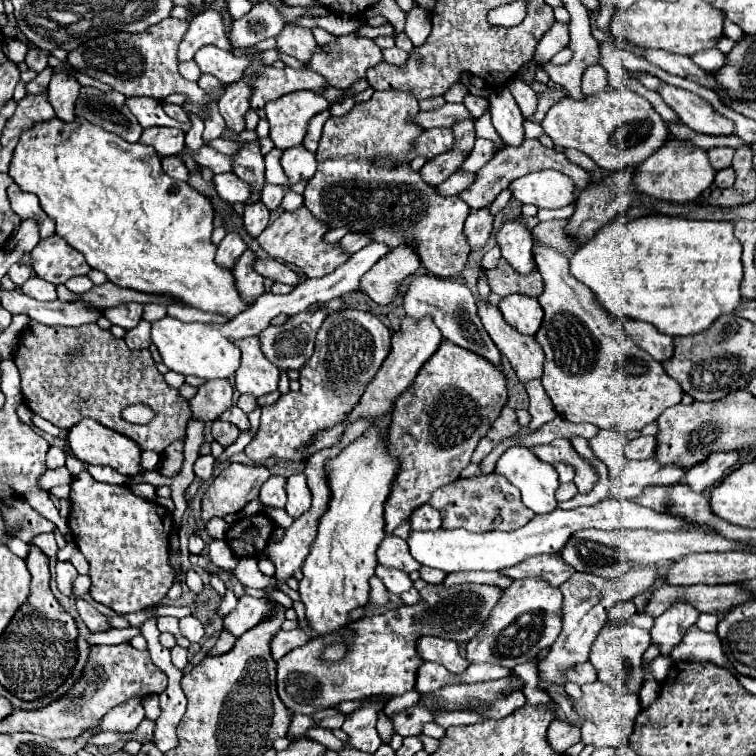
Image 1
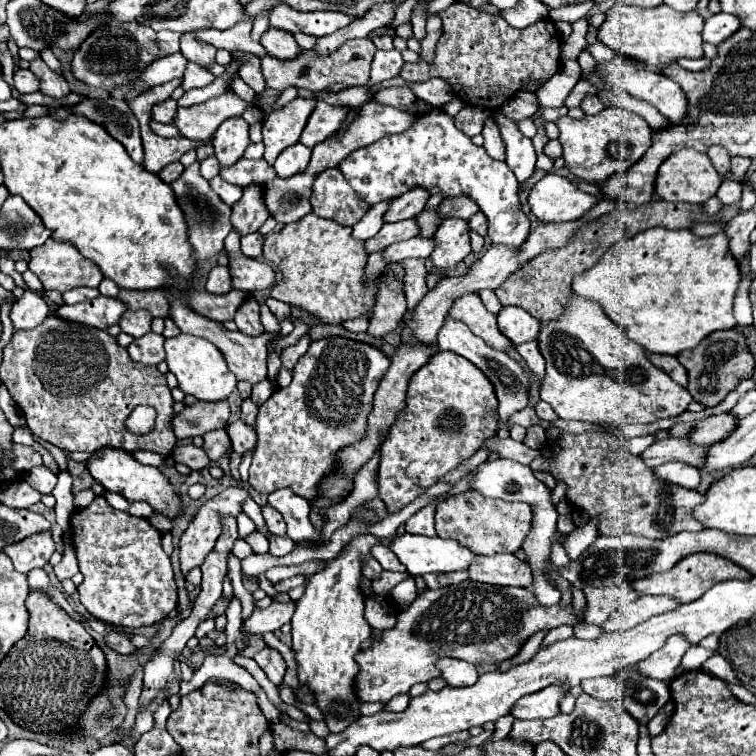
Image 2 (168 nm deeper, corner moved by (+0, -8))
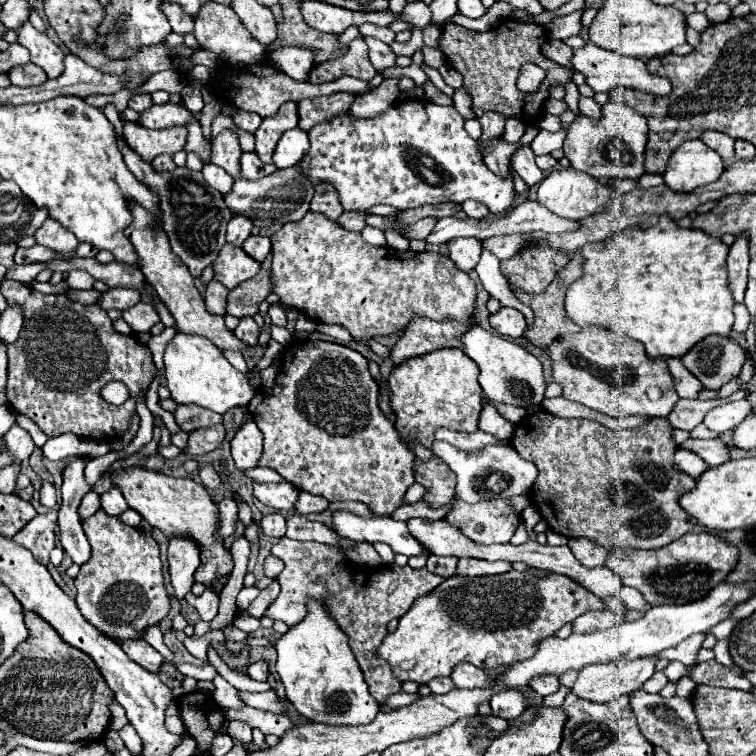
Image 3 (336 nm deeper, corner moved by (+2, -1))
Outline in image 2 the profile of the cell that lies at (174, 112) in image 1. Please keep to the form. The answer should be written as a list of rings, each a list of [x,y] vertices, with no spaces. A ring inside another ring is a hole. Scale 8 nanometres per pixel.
[[[173,98],[163,100],[159,104],[153,106],[153,120],[155,122],[163,122],[163,124],[173,124],[177,114],[177,102]]]

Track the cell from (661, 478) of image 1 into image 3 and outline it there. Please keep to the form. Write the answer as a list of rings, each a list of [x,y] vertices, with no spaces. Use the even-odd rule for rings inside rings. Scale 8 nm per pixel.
[[[679,447],[677,453],[675,453],[675,463],[677,463],[677,469],[685,471],[687,475],[691,475],[693,479],[697,479],[709,465],[705,461],[699,459],[699,455],[695,455],[693,451],[685,449],[685,447]]]

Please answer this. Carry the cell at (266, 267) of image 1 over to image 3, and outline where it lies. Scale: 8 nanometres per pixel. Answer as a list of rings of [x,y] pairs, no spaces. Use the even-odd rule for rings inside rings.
[[[227,243],[213,261],[213,279],[223,283],[227,289],[235,289],[239,283],[257,275],[259,269],[261,265],[251,259],[241,247],[233,247]]]

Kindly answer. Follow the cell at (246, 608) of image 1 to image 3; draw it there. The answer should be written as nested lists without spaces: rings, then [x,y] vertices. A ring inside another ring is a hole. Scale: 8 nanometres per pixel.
[[[281,537],[279,543],[273,545],[271,553],[275,557],[279,557],[279,559],[285,561],[285,569],[277,577],[279,585],[281,585],[281,593],[275,599],[275,603],[271,603],[271,607],[267,609],[267,615],[271,619],[279,619],[279,621],[287,623],[289,627],[295,627],[307,615],[307,601],[309,599],[323,601],[329,607],[331,617],[337,621],[337,625],[341,627],[341,631],[347,635],[349,647],[353,649],[353,653],[357,657],[357,663],[359,663],[359,667],[363,671],[365,683],[369,685],[369,693],[373,695],[373,699],[379,705],[383,705],[389,695],[399,693],[401,691],[401,681],[393,675],[391,665],[385,659],[379,657],[377,647],[379,647],[379,643],[387,635],[387,623],[391,619],[401,619],[409,611],[409,607],[413,605],[415,599],[431,593],[445,579],[429,573],[427,569],[411,569],[409,565],[399,567],[395,563],[393,565],[379,565],[379,567],[371,567],[371,569],[369,567],[355,567],[355,565],[349,565],[347,563],[347,557],[345,557],[345,553],[339,547],[323,545],[323,543],[313,543],[313,541],[293,541],[293,539],[287,539],[287,537]]]

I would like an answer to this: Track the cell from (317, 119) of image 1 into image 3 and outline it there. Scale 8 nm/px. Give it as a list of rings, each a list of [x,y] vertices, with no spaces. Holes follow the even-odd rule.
[[[333,93],[333,95],[321,95],[315,99],[303,99],[297,103],[299,107],[299,127],[309,131],[323,119],[329,119],[331,115],[341,115],[349,111],[355,95],[351,93]]]

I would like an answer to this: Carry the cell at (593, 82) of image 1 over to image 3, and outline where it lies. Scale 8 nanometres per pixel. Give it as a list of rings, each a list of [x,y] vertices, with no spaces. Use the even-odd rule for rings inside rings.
[[[579,97],[579,111],[581,111],[581,115],[591,117],[591,119],[601,117],[601,105],[595,99],[589,99],[589,97]]]

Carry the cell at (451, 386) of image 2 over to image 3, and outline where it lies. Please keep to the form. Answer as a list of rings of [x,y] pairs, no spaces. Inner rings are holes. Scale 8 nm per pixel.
[[[437,349],[427,355],[411,357],[403,361],[401,365],[393,367],[387,377],[387,387],[391,393],[391,409],[397,415],[395,427],[401,435],[401,439],[413,437],[425,447],[431,447],[433,443],[433,431],[437,427],[449,427],[457,431],[475,431],[477,421],[483,409],[483,391],[477,383],[477,367],[475,363],[461,351],[461,349]]]

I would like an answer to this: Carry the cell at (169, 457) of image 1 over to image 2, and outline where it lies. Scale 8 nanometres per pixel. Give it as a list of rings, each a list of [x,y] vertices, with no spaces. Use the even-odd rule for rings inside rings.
[[[197,400],[195,404],[187,406],[183,412],[175,416],[173,430],[177,440],[195,438],[195,436],[203,436],[205,432],[225,428],[229,416],[231,410],[227,400],[217,400],[217,402]]]

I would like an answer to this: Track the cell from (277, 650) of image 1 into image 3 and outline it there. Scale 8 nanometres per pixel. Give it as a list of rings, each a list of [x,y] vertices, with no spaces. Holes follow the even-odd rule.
[[[257,661],[257,663],[249,665],[247,673],[249,673],[249,677],[255,679],[255,681],[267,681],[267,673],[269,673],[269,669],[267,669],[267,663]]]

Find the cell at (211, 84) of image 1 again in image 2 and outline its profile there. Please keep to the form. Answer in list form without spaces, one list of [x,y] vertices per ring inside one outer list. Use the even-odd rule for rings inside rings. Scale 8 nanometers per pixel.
[[[233,90],[223,92],[221,96],[209,98],[203,104],[195,104],[189,108],[179,108],[175,116],[175,126],[189,140],[205,142],[215,134],[219,124],[229,116],[241,116],[249,106],[259,106],[261,94],[255,94],[251,102],[237,96]]]

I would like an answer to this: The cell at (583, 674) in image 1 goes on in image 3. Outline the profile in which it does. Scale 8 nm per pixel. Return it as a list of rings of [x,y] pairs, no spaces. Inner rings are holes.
[[[651,657],[589,665],[579,671],[571,693],[593,703],[607,703],[621,695],[635,693],[653,673],[655,661]]]

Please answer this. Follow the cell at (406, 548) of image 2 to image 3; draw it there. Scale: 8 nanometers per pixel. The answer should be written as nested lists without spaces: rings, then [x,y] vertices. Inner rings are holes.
[[[335,511],[333,513],[333,531],[351,541],[367,541],[367,543],[387,543],[395,553],[403,553],[407,557],[413,555],[429,555],[417,539],[413,539],[403,521],[395,521],[391,517],[361,517],[351,511]]]

